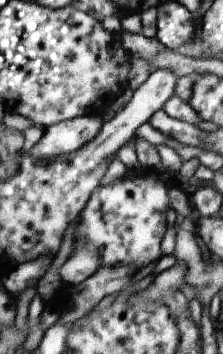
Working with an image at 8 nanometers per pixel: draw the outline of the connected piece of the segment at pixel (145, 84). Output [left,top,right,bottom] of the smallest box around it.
[112,68,176,142]

